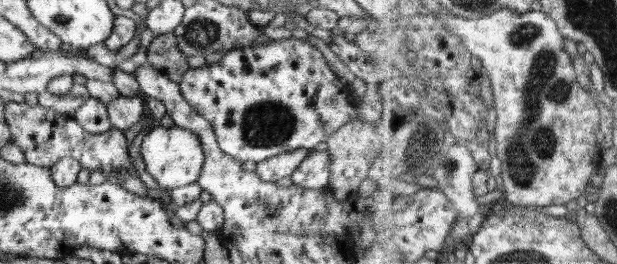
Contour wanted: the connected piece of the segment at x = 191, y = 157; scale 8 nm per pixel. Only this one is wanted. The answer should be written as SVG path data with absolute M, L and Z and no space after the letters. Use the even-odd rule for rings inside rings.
M176 124L168 128L162 125L151 127L141 143L140 151L146 163L146 172L167 190L197 182L204 165L204 150L198 134Z

